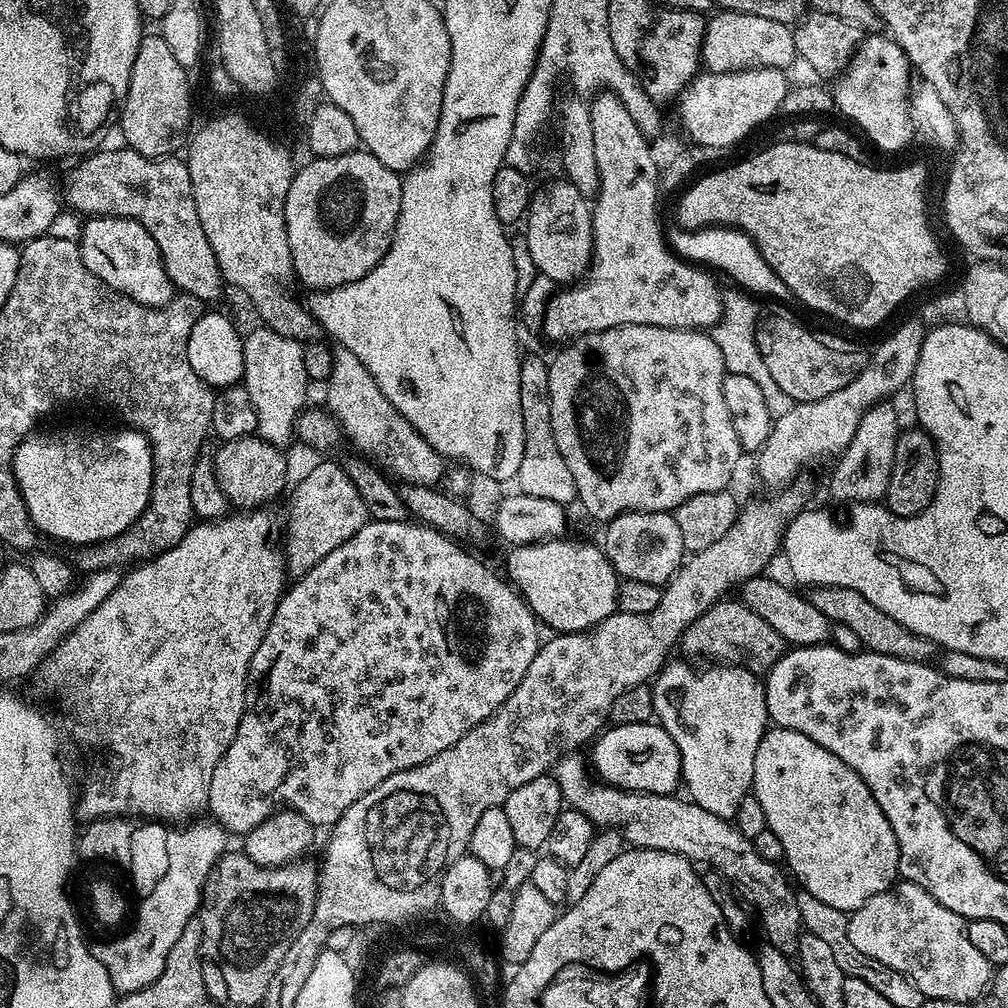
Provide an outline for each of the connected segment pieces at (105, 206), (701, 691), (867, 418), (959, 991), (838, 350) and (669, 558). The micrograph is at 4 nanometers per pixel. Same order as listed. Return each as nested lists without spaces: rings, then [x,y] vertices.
[[[127,146],[119,147],[102,152],[95,151],[78,162],[81,163],[71,172],[62,190],[67,207],[79,215],[90,218],[112,216],[138,220],[154,238],[173,287],[180,292],[192,294],[205,304],[216,301],[222,294],[224,279],[217,264],[217,256],[213,254],[202,222],[199,221],[187,163],[183,159],[178,160],[176,156],[155,158],[140,155]]]
[[[669,661],[657,673],[652,684],[655,719],[673,738],[682,762],[681,781],[692,802],[709,810],[710,814],[733,821],[742,800],[751,793],[754,759],[758,743],[768,728],[768,707],[764,683],[757,673],[743,665],[710,664],[708,668],[694,670],[687,661]]]
[[[881,402],[867,408],[862,414],[858,430],[854,430],[850,446],[846,446],[846,450],[835,461],[836,469],[828,484],[833,498],[841,500],[845,506],[883,501],[892,481],[894,450],[901,431],[900,416],[892,402]]]
[[[897,882],[885,892],[874,894],[874,898],[870,898],[861,908],[849,915],[848,933],[850,942],[854,942],[855,948],[861,954],[882,962],[882,966],[890,966],[904,973],[914,982],[914,986],[918,986],[918,990],[922,990],[928,1000],[962,1002],[968,1006],[989,991],[994,965],[975,948],[974,942],[970,942],[964,919],[954,914],[954,910],[946,910],[946,906],[926,894],[922,886]]]
[[[772,306],[768,313],[756,321],[756,345],[766,362],[774,382],[786,394],[789,401],[805,404],[834,390],[842,390],[854,378],[858,378],[866,363],[863,352],[852,340],[844,336],[831,336],[828,332],[815,332],[807,328],[788,306]]]
[[[623,512],[607,521],[605,528],[608,529],[604,532],[602,547],[617,577],[663,586],[686,559],[682,534],[672,512]]]

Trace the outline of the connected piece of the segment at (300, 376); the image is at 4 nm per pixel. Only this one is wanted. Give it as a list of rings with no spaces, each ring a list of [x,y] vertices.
[[[259,326],[243,337],[244,379],[242,381],[250,402],[256,411],[256,432],[261,440],[277,446],[293,442],[296,436],[296,420],[309,403],[310,381],[306,374],[301,341],[278,334],[267,326]]]

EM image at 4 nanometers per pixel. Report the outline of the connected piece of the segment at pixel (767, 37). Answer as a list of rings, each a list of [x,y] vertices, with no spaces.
[[[727,10],[717,11],[711,19],[704,25],[704,45],[700,51],[703,67],[709,72],[741,72],[747,68],[788,70],[792,60],[797,59],[796,37],[789,25],[758,18],[758,14]]]

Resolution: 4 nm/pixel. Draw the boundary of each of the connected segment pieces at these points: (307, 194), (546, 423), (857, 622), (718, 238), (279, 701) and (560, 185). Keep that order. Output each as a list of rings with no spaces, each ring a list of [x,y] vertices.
[[[366,150],[341,156],[322,156],[309,161],[305,168],[295,169],[286,194],[286,234],[295,279],[300,279],[308,290],[327,290],[370,274],[370,270],[374,270],[374,266],[378,266],[390,250],[398,210],[402,206],[402,176],[382,166],[382,162]]]
[[[525,355],[520,361],[520,393],[522,394],[522,430],[524,431],[524,449],[522,450],[522,466],[518,466],[518,474],[514,484],[519,491],[530,494],[534,498],[550,498],[550,502],[558,502],[565,506],[576,500],[576,487],[570,470],[566,470],[566,458],[558,451],[558,442],[554,442],[554,434],[550,426],[550,374],[548,364],[540,356]]]
[[[816,586],[811,589],[810,599],[814,602],[814,606],[818,606],[818,610],[822,610],[822,614],[826,614],[826,618],[832,624],[841,624],[847,626],[849,630],[854,630],[854,634],[862,638],[867,651],[886,654],[890,658],[913,660],[919,664],[931,661],[937,655],[937,645],[914,634],[914,630],[906,630],[906,626],[902,626],[902,622],[894,622],[890,614],[882,614],[882,610],[866,602],[866,598],[858,594],[858,590],[850,590],[842,586],[830,586],[829,588]]]
[[[673,224],[672,227],[667,227],[666,239],[669,247],[681,259],[708,268],[712,266],[724,272],[737,283],[735,284],[737,287],[751,295],[770,296],[776,299],[773,300],[776,302],[788,302],[793,299],[792,291],[786,282],[771,270],[753,240],[739,229],[717,225],[709,228],[686,229],[679,224]]]
[[[369,519],[362,530],[354,534],[354,538],[330,550],[330,554],[326,554],[326,558],[322,558],[318,566],[299,577],[295,581],[296,585],[293,588],[291,585],[285,591],[248,667],[248,693],[244,713],[234,734],[234,742],[230,742],[226,754],[222,754],[222,762],[218,762],[218,770],[214,770],[214,779],[210,782],[206,808],[211,819],[222,825],[225,832],[247,834],[254,830],[254,826],[272,815],[277,807],[275,796],[281,800],[281,805],[300,812],[302,818],[309,820],[313,826],[334,825],[347,808],[354,806],[354,802],[362,798],[362,794],[386,782],[390,774],[398,774],[402,770],[410,770],[414,766],[430,762],[430,758],[454,746],[454,742],[462,738],[462,734],[491,718],[500,709],[502,702],[506,702],[506,698],[514,694],[518,682],[522,682],[522,674],[530,670],[530,662],[534,662],[534,654],[542,643],[542,636],[536,633],[536,615],[511,583],[502,578],[499,580],[478,557],[471,556],[464,548],[467,547],[423,523],[409,522],[407,519]]]
[[[559,178],[545,188],[538,187],[531,193],[524,235],[522,241],[528,247],[529,254],[534,260],[539,275],[545,280],[553,280],[556,286],[568,286],[577,278],[587,273],[588,265],[592,263],[592,210],[589,197],[578,190],[566,178]]]

